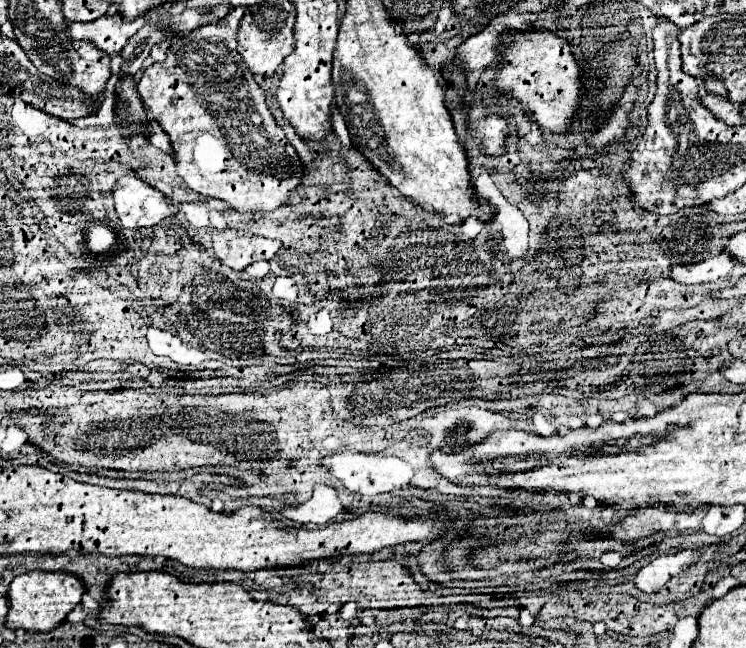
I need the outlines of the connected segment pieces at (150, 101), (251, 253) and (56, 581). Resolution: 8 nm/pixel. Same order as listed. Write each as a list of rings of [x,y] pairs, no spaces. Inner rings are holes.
[[[237,6],[223,22],[201,26],[185,38],[173,40],[167,50],[167,60],[149,66],[143,72],[137,84],[137,92],[141,94],[153,118],[171,138],[177,172],[191,190],[205,198],[211,196],[225,200],[241,214],[273,212],[289,200],[293,190],[297,190],[305,168],[295,148],[289,144],[283,128],[271,116],[263,90],[257,86],[253,74],[247,70],[241,54],[237,52],[235,34],[243,12],[245,6]]]
[[[227,228],[213,232],[213,248],[225,266],[243,270],[257,260],[271,260],[281,244],[277,240],[267,240],[261,236],[237,236]]]
[[[31,570],[21,576],[17,576],[11,582],[9,588],[9,612],[5,626],[11,630],[23,628],[29,632],[51,632],[55,630],[65,616],[81,602],[81,596],[85,594],[83,582],[69,572],[41,572],[41,570]]]

